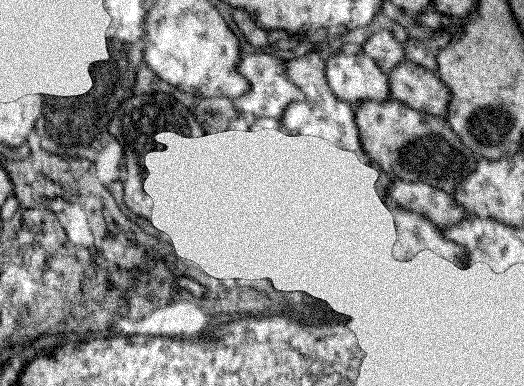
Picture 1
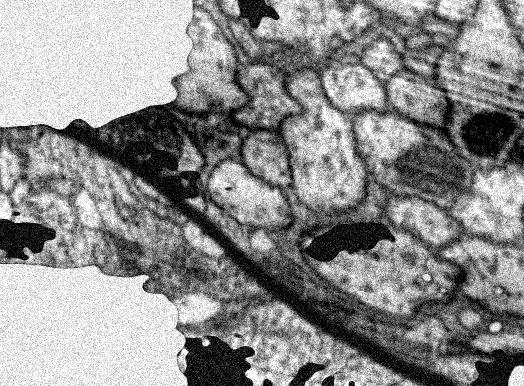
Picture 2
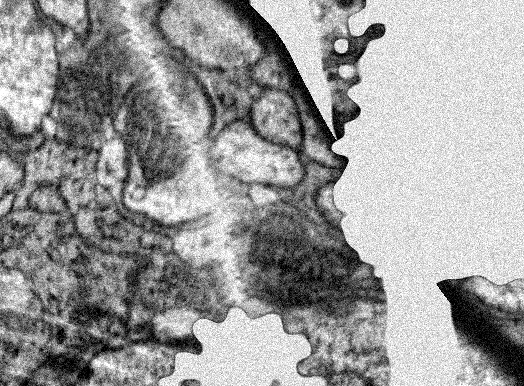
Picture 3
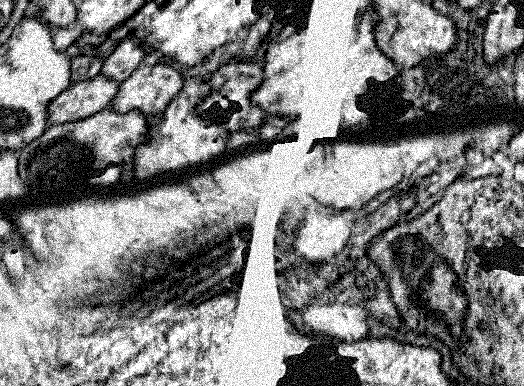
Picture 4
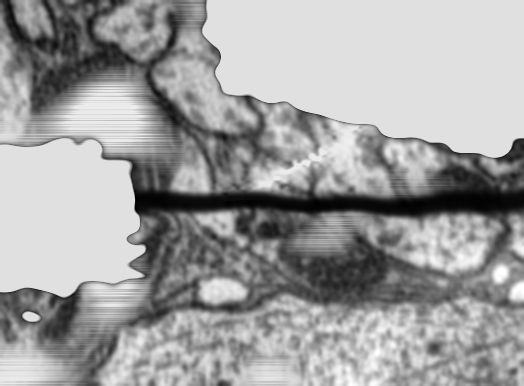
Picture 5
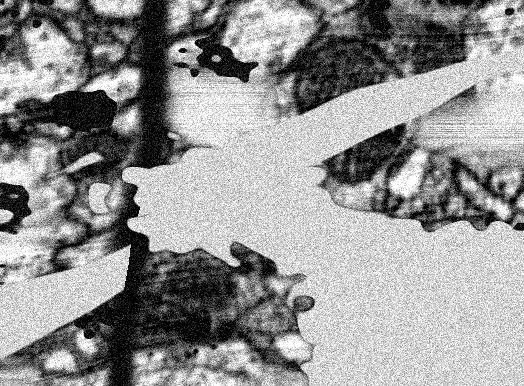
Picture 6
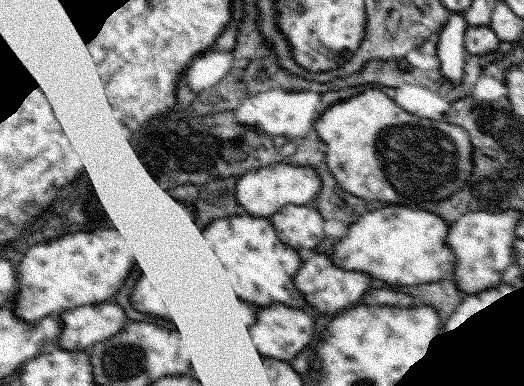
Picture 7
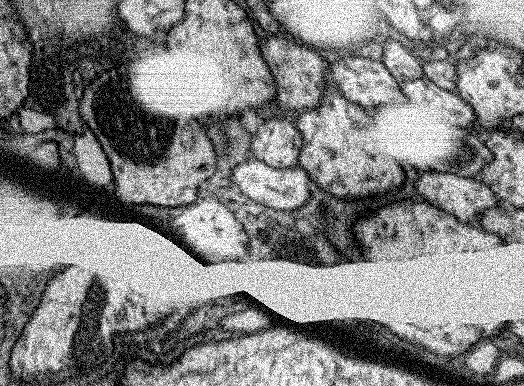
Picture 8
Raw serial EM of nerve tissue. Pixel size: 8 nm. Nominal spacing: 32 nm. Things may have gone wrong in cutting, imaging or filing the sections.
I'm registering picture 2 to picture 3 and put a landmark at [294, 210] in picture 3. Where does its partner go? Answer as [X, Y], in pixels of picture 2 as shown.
[290, 261]

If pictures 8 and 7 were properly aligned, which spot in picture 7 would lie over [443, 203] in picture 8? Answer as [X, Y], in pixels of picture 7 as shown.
[88, 312]

